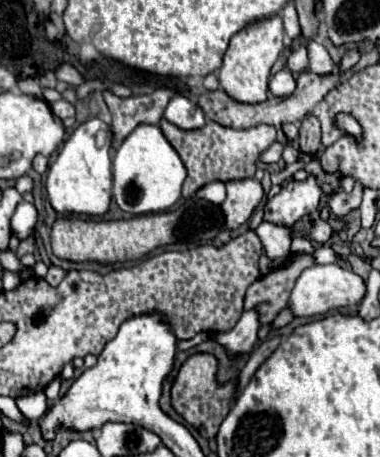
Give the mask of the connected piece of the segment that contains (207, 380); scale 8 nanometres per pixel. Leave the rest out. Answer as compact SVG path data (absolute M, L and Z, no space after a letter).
M195 353L181 365L181 369L173 381L173 387L171 387L173 409L207 439L217 435L221 421L227 417L227 413L231 409L231 401L233 401L233 393L235 393L235 389L233 389L235 381L231 381L231 389L225 385L219 387L215 381L215 371L217 371L217 359L213 355Z

